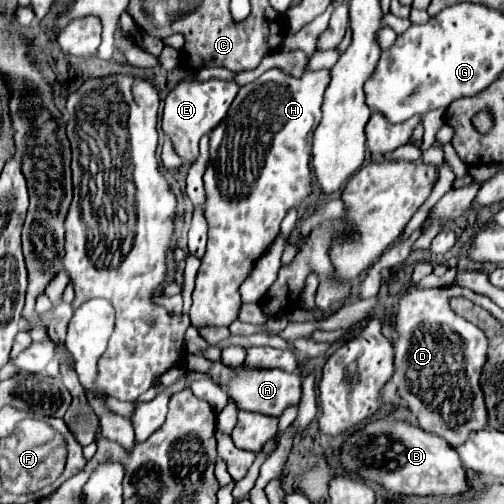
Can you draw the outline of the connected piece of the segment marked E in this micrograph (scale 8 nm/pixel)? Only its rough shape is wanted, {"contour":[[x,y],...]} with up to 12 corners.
{"contour":[[183,82],[165,98],[163,132],[192,163],[239,86]]}

